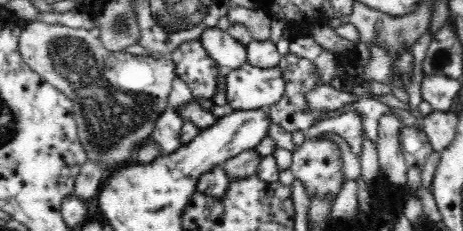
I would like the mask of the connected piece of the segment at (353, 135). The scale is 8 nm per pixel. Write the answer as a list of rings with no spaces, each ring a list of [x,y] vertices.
[[[349,111],[335,118],[320,120],[303,130],[305,140],[316,138],[325,132],[333,132],[343,137],[357,157],[362,155],[363,127],[361,115],[357,111]]]

